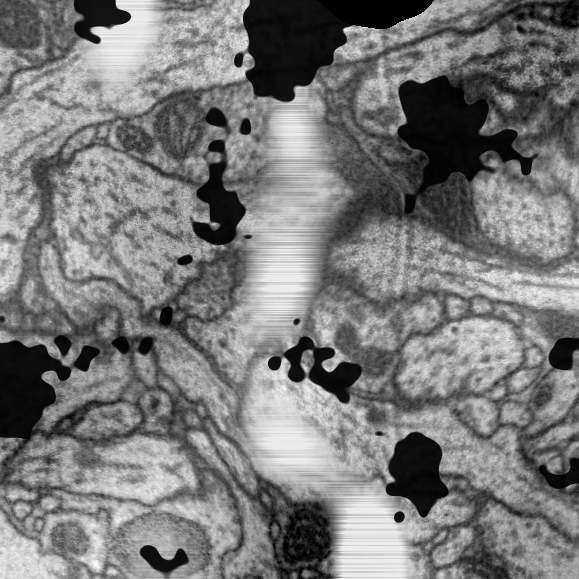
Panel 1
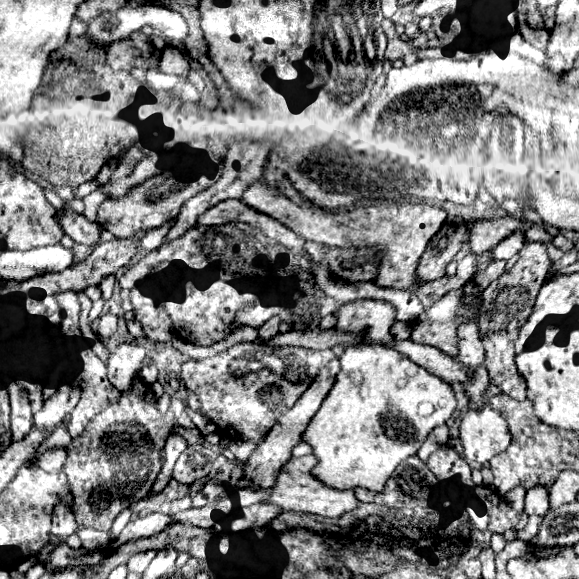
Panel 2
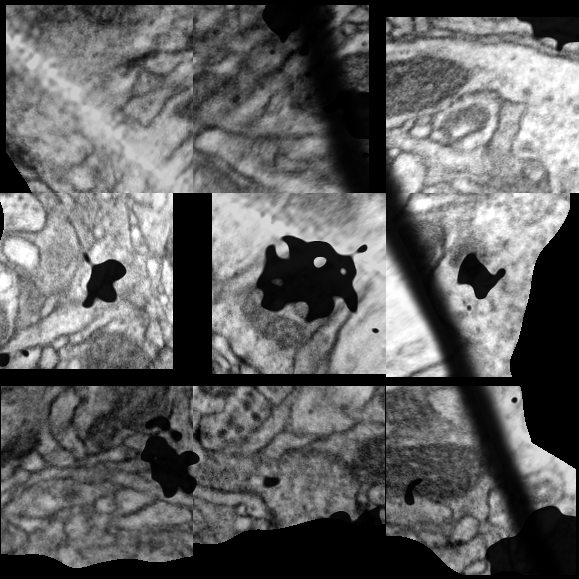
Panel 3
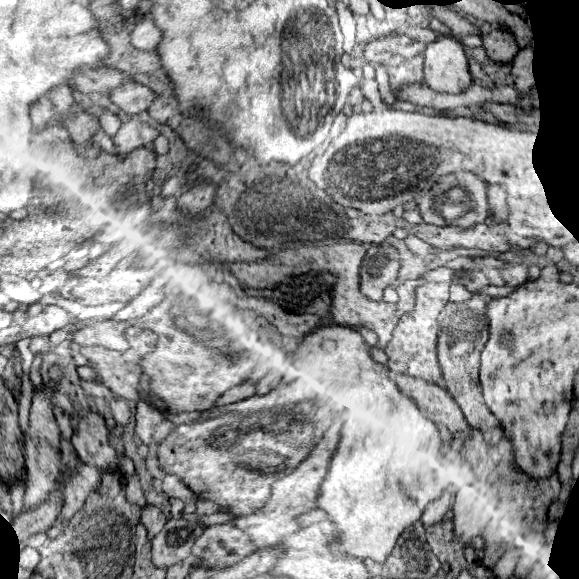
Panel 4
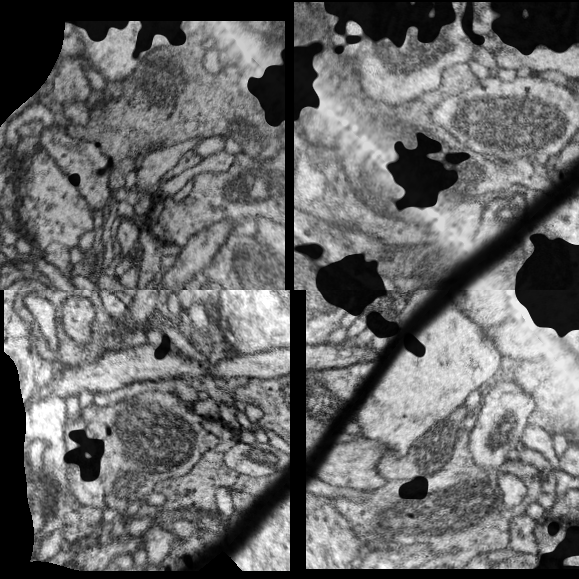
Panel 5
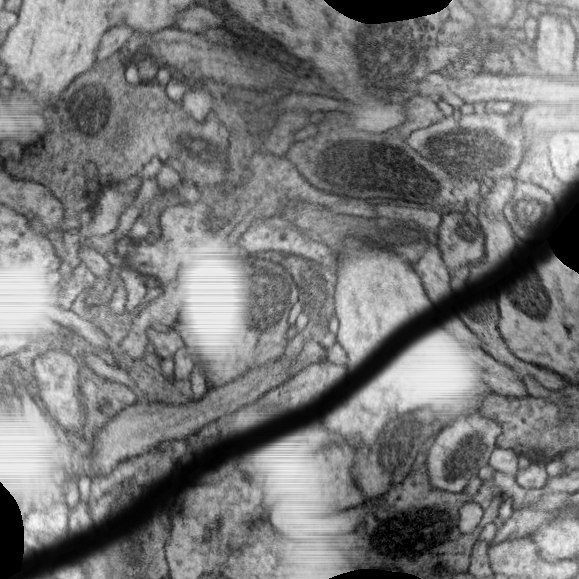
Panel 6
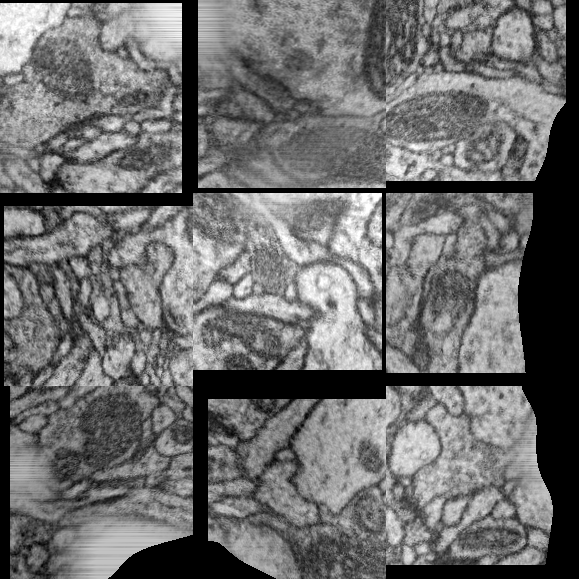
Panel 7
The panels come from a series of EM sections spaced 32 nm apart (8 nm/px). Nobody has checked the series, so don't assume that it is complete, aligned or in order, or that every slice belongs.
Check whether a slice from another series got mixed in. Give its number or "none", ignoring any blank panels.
1

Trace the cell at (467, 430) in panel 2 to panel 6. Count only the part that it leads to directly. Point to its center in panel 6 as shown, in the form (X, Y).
(458, 454)

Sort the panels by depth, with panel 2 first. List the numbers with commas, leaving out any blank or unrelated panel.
2, 7, 4, 3, 5, 6

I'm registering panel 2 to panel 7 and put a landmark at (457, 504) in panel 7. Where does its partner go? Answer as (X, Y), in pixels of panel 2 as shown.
(541, 491)

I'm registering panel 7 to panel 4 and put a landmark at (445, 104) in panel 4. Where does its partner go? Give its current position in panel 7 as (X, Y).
(505, 67)

